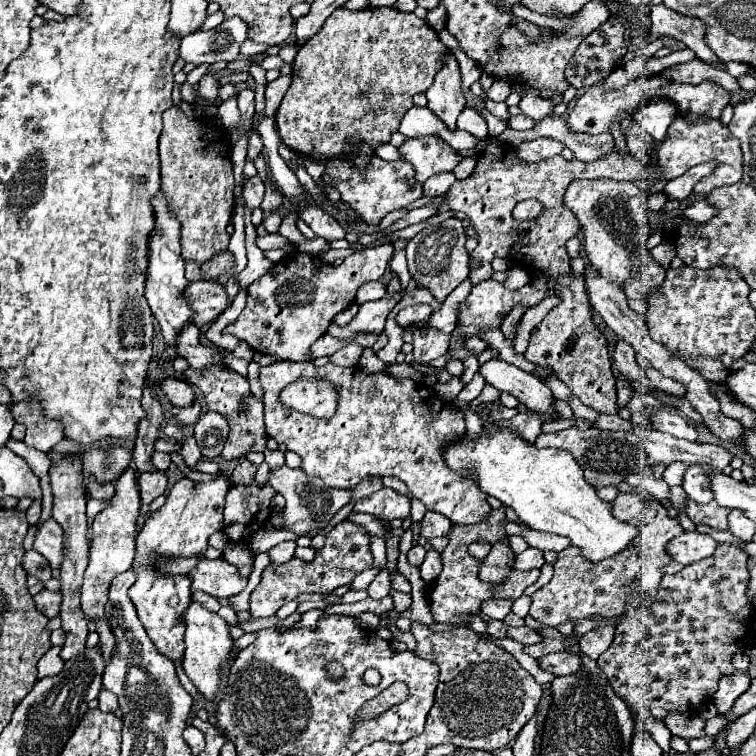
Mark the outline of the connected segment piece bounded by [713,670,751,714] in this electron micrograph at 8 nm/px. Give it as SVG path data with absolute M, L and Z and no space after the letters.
M735 670L733 674L721 678L719 690L713 696L713 702L719 710L719 714L725 714L727 710L731 710L733 702L749 688L749 682L751 682L749 672L741 672L741 670Z

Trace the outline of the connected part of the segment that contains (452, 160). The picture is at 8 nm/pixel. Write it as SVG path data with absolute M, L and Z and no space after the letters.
M437 136L411 138L403 146L399 146L399 150L403 158L413 164L415 180L419 184L423 184L427 178L431 178L437 172L453 170L463 160L463 156L457 150L453 150Z

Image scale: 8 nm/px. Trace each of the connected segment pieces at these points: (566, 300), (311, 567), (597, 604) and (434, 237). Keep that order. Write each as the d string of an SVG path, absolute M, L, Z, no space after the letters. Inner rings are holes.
M583 278L573 280L569 288L561 290L561 306L553 308L551 314L545 316L543 322L537 326L535 334L529 340L527 360L533 364L551 366L585 406L601 414L619 412L607 340L591 320L591 304L585 292Z
M341 522L327 534L325 546L321 552L315 554L313 562L305 564L299 558L291 558L285 564L269 564L263 570L259 586L251 592L249 612L253 618L275 616L275 612L283 604L287 604L289 600L295 600L301 592L329 594L337 586L349 584L357 574L361 574L363 570L369 570L371 566L373 566L373 554L369 550L369 534L365 532L365 528L353 522Z
M619 494L611 502L611 506L615 518L639 528L637 538L621 554L603 560L599 564L591 564L589 560L585 560L577 548L561 550L555 560L553 578L549 580L549 584L545 584L545 588L537 590L531 596L533 604L529 614L541 624L557 626L567 620L591 618L597 614L603 618L613 618L625 612L629 600L643 600L641 602L643 606L653 602L657 586L661 584L663 578L663 570L673 560L669 558L669 554L665 554L665 546L671 538L683 534L685 530L681 528L677 518L669 518L667 508L657 500L647 502L643 496L637 494ZM635 578L639 580L637 586L633 582Z
M447 218L437 226L427 226L407 242L409 272L417 278L417 284L427 286L437 300L445 300L467 276L469 276L469 252L465 250L467 234L463 220Z

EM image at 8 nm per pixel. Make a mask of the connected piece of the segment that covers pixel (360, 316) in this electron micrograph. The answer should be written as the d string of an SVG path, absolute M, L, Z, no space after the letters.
M399 290L399 292L387 294L385 298L381 298L377 302L361 304L357 316L347 326L341 328L337 324L331 324L327 332L335 338L351 338L355 332L377 332L379 334L385 328L385 320L387 320L389 312L405 296L405 292L407 290Z

